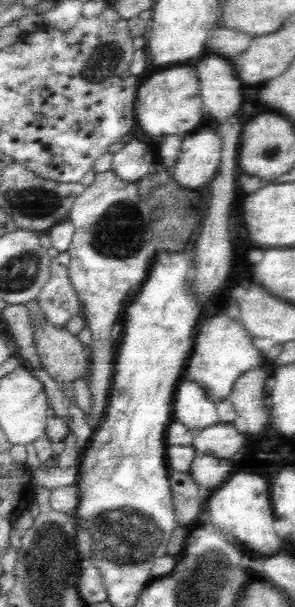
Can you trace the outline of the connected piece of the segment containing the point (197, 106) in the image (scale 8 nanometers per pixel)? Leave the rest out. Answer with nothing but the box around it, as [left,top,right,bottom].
[135,67,202,135]

